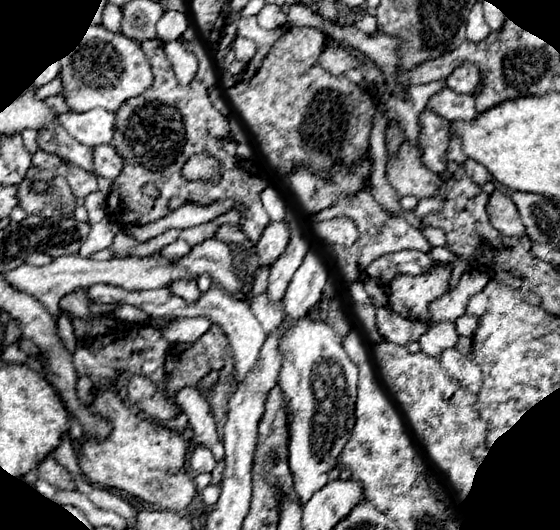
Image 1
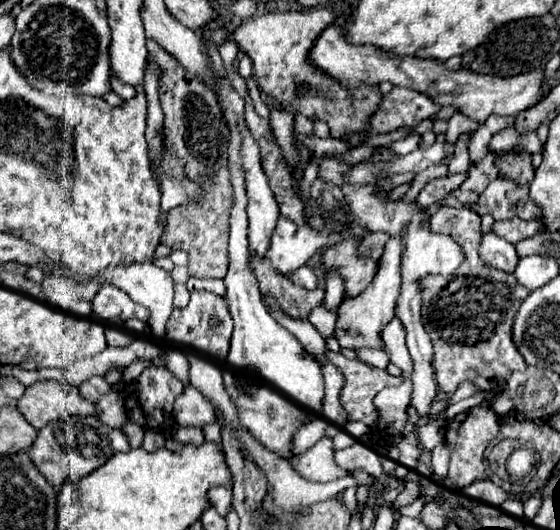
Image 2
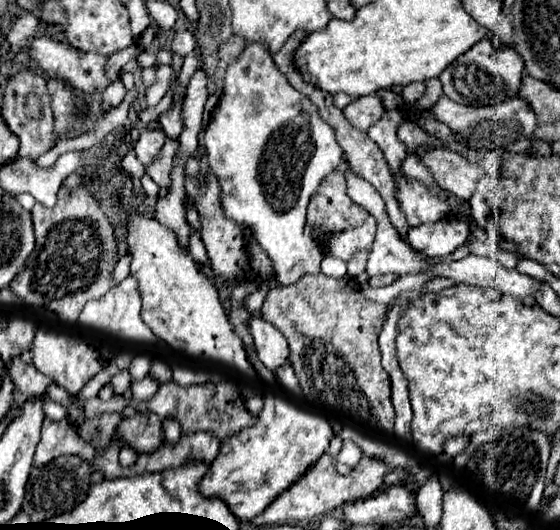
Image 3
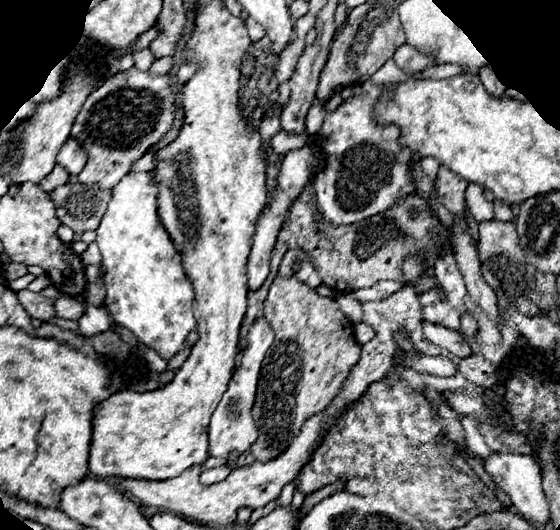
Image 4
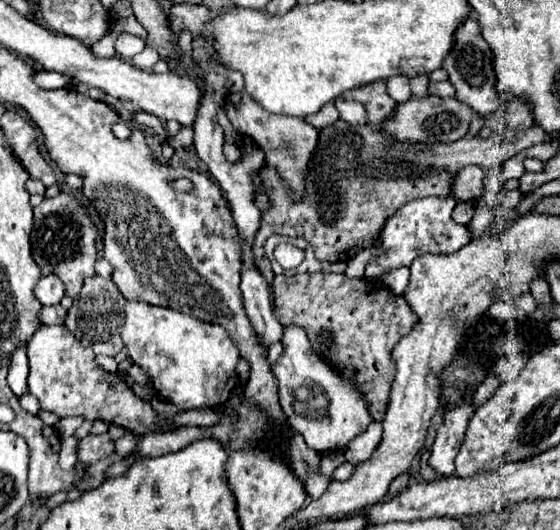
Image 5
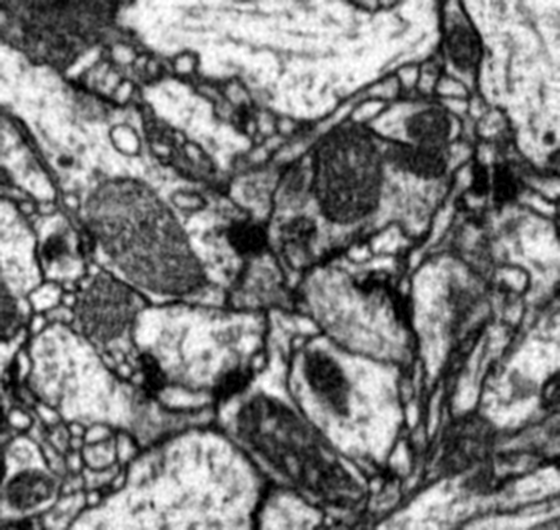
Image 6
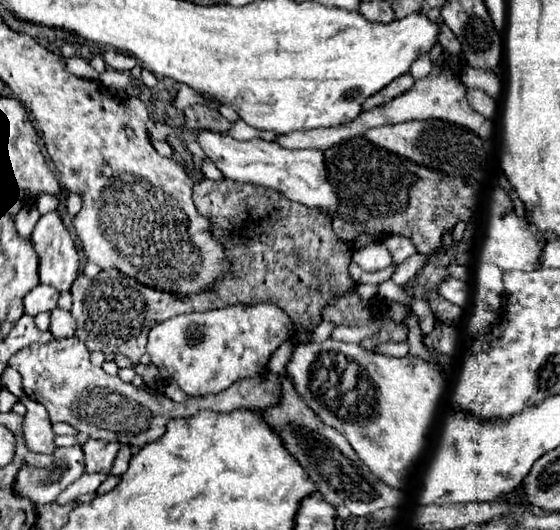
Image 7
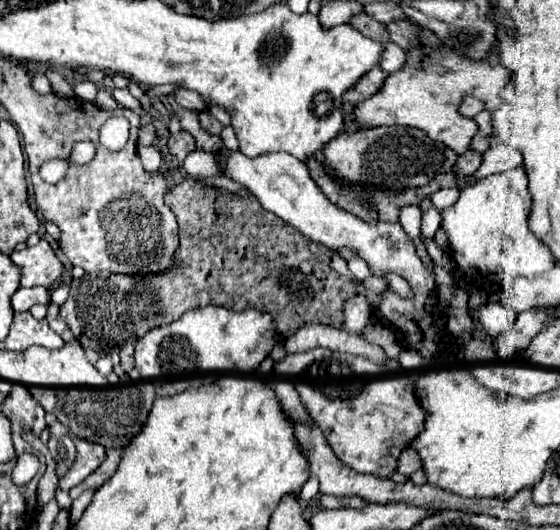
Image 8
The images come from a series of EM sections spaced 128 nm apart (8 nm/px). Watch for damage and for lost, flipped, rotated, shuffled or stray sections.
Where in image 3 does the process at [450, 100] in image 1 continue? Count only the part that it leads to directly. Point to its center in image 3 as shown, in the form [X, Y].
[292, 0]

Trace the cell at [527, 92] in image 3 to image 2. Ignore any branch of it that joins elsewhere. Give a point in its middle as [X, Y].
[11, 432]

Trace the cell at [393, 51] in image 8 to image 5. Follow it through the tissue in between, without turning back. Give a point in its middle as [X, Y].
[399, 87]

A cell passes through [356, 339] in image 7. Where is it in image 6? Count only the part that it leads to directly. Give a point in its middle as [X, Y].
[264, 421]

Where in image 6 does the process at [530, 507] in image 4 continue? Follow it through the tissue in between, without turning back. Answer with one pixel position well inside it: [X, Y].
[507, 232]

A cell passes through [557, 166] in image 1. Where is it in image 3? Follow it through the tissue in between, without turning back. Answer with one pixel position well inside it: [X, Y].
[417, 28]

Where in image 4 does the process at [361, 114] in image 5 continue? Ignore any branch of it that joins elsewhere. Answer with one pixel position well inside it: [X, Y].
[430, 167]

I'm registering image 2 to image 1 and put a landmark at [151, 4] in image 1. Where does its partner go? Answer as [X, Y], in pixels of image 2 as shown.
[538, 416]

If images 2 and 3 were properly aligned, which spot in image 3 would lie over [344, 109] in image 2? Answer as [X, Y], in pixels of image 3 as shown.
[222, 425]

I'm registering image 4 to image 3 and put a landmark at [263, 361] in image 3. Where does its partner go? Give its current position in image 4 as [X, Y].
[242, 333]

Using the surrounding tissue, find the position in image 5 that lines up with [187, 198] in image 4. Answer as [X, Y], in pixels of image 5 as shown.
[169, 268]

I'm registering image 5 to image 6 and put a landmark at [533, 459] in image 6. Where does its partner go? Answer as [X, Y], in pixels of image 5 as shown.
[540, 466]

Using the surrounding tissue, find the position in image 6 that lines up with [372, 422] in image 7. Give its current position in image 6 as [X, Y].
[359, 423]

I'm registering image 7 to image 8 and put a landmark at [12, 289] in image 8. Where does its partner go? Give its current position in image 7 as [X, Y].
[18, 288]

